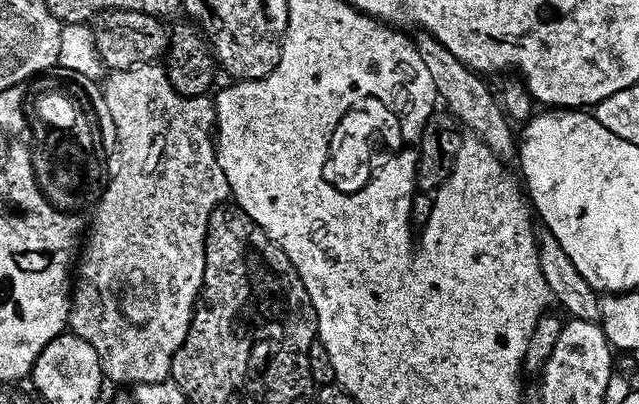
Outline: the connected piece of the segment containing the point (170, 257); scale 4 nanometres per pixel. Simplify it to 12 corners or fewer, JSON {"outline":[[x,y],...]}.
{"outline":[[103,82],[117,167],[68,329],[110,383],[173,373],[230,201],[212,97]]}

